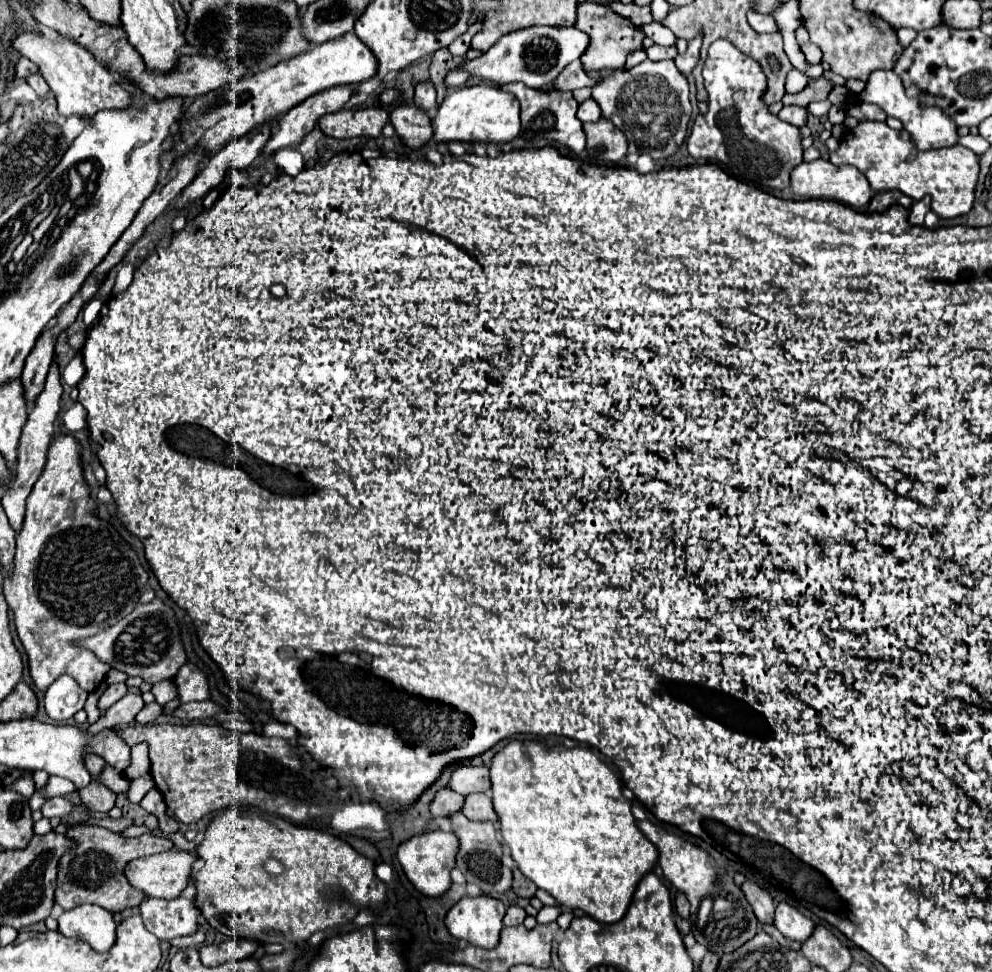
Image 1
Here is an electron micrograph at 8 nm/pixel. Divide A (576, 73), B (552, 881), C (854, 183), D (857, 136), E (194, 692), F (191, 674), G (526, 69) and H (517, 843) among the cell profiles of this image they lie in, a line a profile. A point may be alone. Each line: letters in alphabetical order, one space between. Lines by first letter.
A
B H
C
D
E F
G

